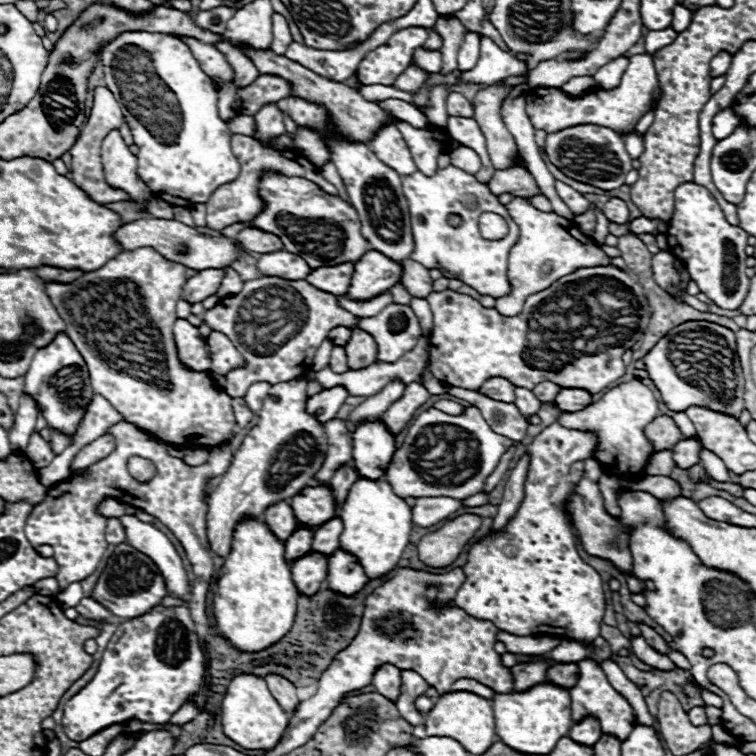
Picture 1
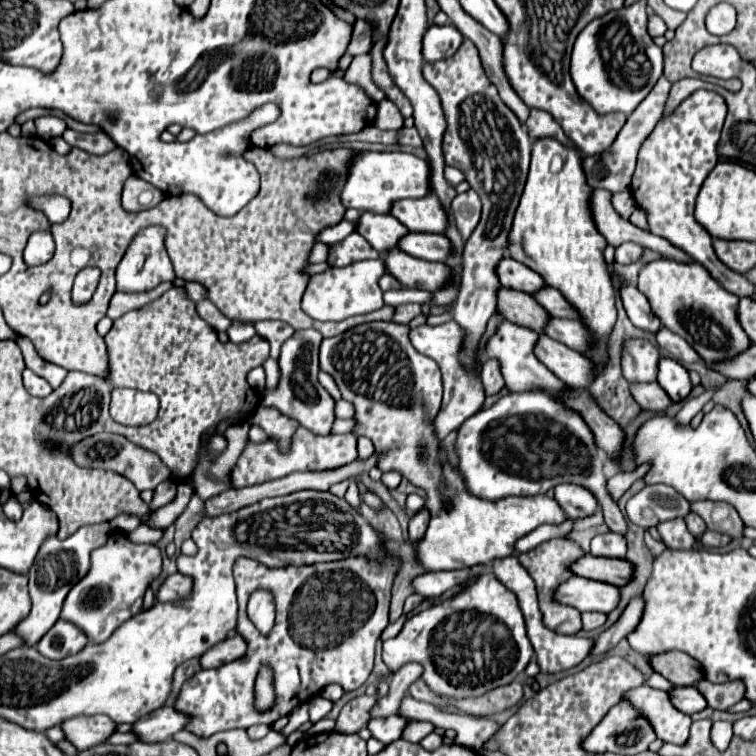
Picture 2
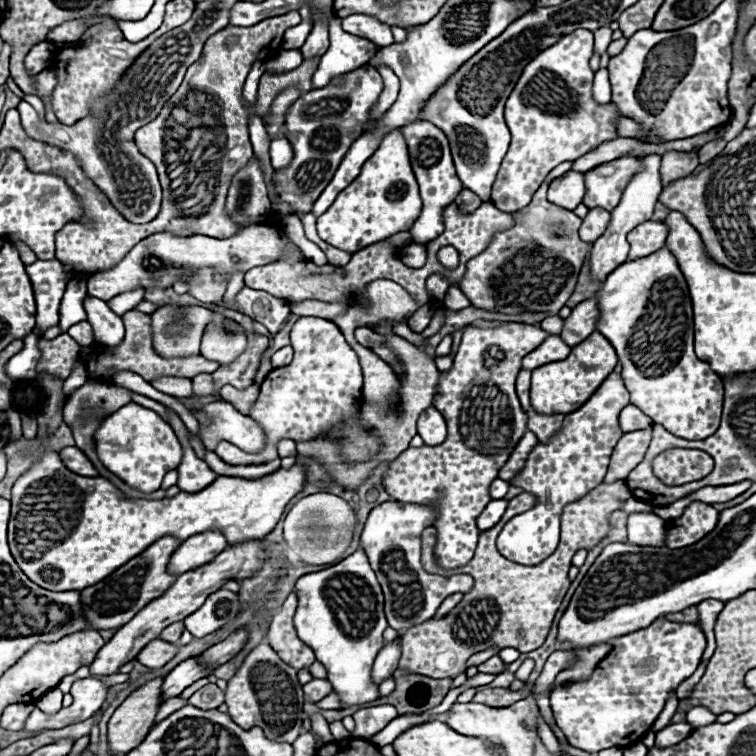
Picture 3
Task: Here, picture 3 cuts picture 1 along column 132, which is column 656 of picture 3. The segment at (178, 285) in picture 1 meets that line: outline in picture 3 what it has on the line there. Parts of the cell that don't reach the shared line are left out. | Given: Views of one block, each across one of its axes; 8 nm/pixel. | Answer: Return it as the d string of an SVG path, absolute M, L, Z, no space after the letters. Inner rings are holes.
M660 248L650 256L624 262L620 268L608 274L602 288L596 294L600 306L598 332L610 340L622 362L622 378L630 392L630 404L638 406L654 424L664 426L670 434L684 440L704 440L718 430L724 386L722 378L710 370L710 364L702 362L694 354L694 324L692 304L682 270L678 268L672 252Z

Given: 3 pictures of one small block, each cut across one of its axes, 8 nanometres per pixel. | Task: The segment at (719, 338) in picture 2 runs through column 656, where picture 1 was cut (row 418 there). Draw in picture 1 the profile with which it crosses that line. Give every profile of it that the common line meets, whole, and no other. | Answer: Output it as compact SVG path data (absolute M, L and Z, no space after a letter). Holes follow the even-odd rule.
M298 376L298 380L274 384L270 388L262 412L258 412L256 428L252 428L244 438L226 474L210 492L206 536L214 554L228 556L234 526L244 516L260 516L268 506L280 500L290 500L302 488L310 486L314 482L314 474L322 468L328 440L324 424L306 412L306 386L306 376Z

